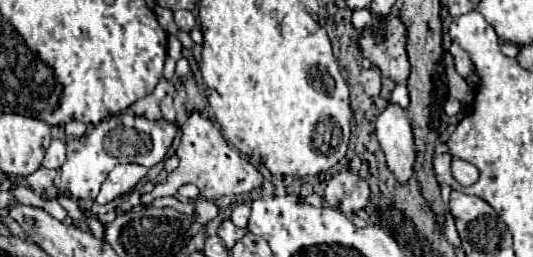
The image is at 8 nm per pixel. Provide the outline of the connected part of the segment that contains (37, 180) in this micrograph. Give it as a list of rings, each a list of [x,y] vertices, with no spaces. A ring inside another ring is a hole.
[[[40,167],[36,173],[28,175],[26,177],[26,183],[28,187],[34,191],[34,193],[40,193],[48,199],[58,199],[60,197],[60,191],[56,189],[54,185],[54,177],[58,175],[58,171],[52,171],[52,169],[44,169]]]

